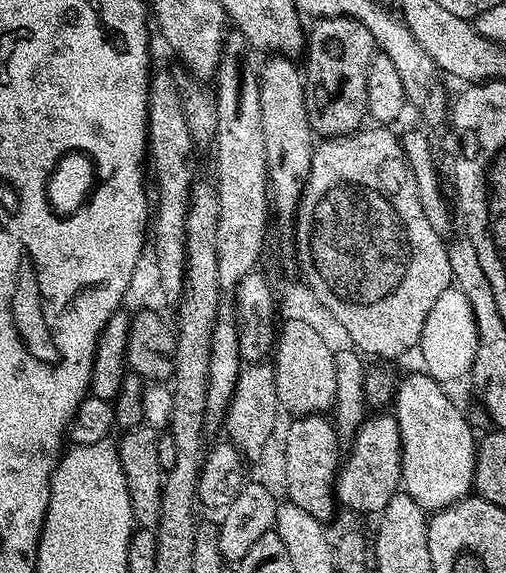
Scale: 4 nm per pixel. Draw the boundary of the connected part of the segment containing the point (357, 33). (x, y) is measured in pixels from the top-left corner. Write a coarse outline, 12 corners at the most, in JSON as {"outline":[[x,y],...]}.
{"outline":[[314,18],[303,62],[309,124],[352,135],[367,119],[371,32]]}

